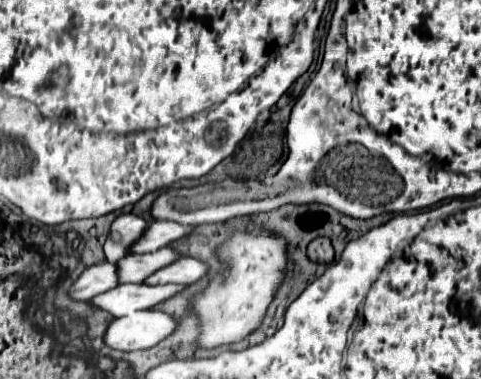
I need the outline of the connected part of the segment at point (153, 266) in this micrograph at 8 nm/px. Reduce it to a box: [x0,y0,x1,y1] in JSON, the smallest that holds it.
[116,248,180,284]

